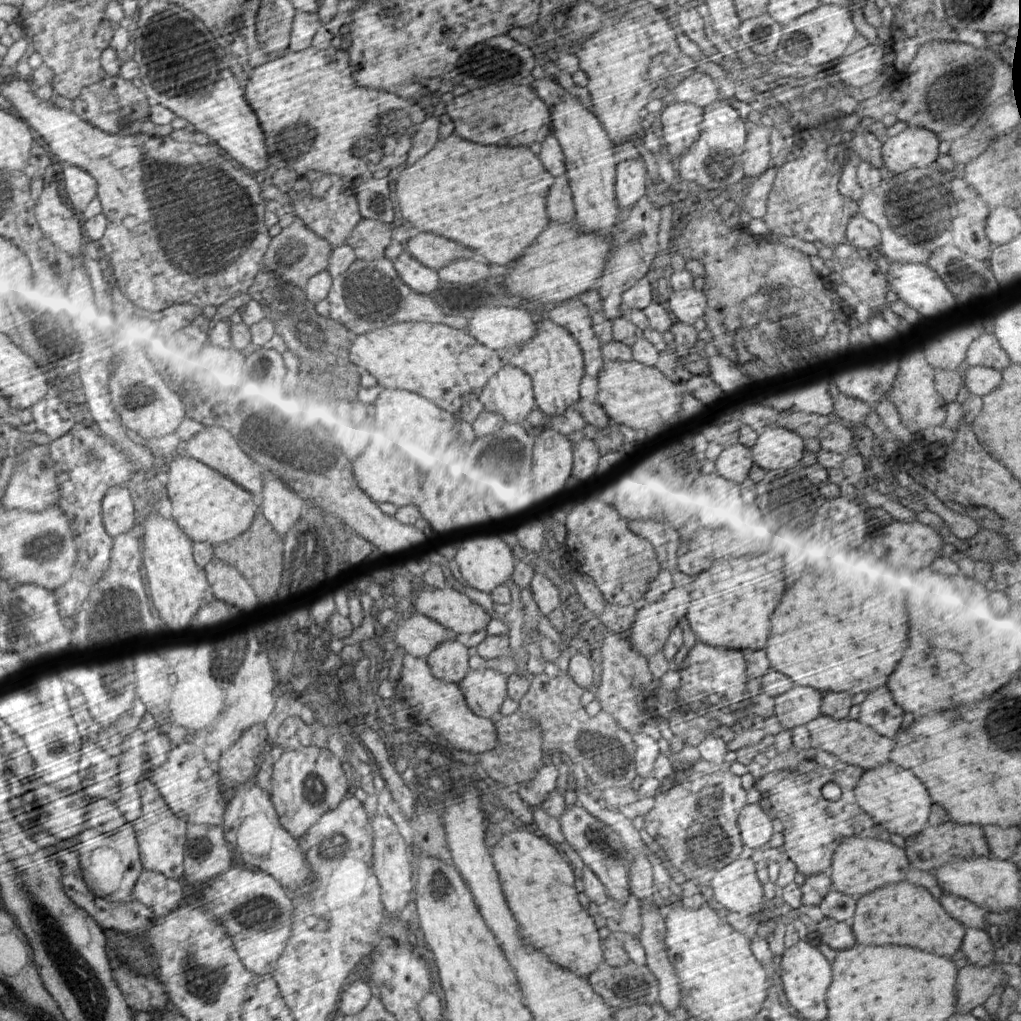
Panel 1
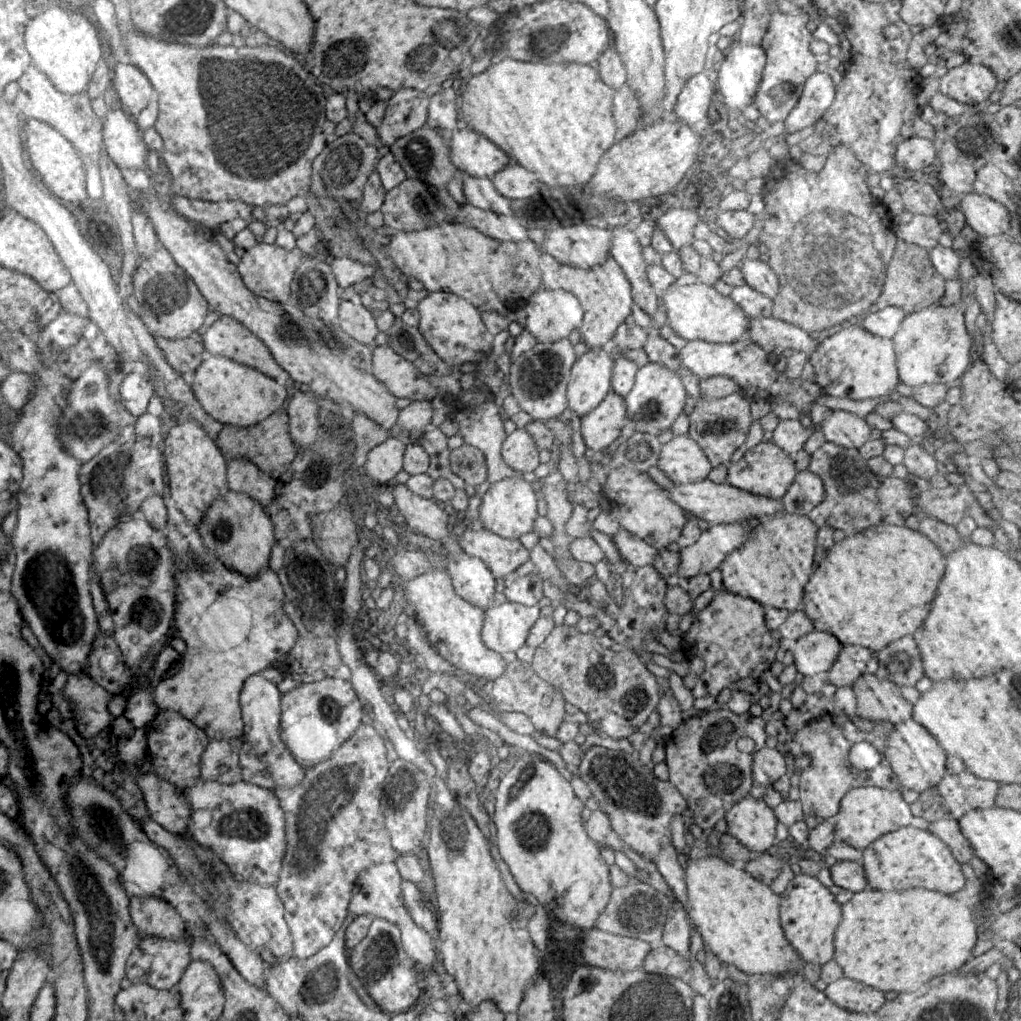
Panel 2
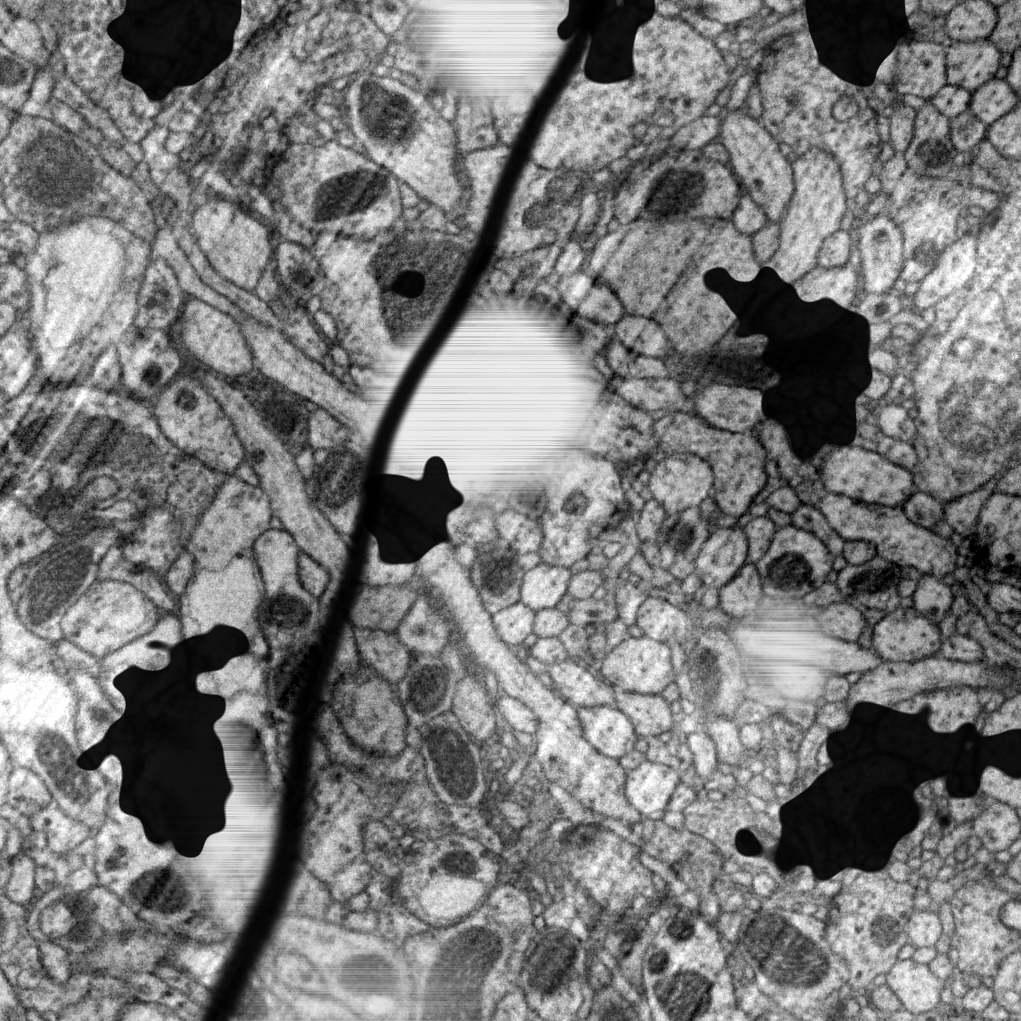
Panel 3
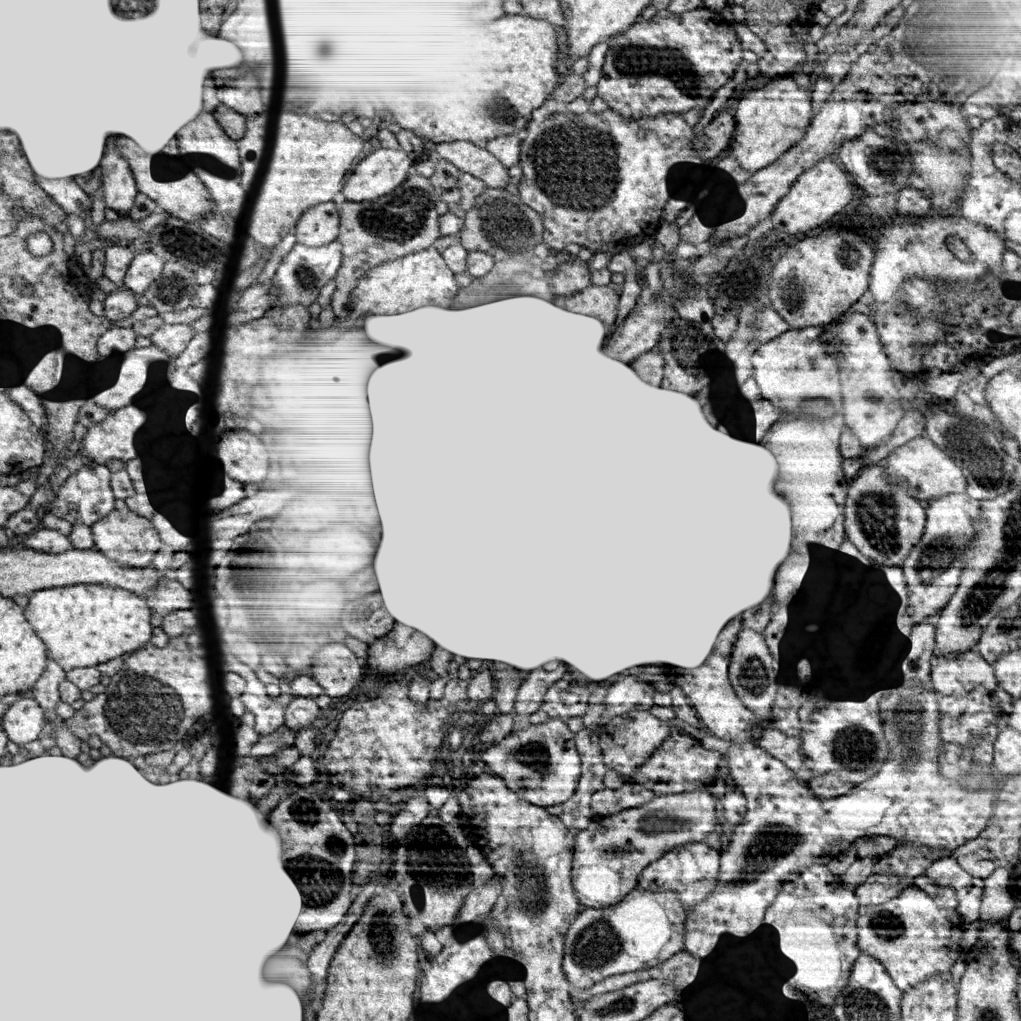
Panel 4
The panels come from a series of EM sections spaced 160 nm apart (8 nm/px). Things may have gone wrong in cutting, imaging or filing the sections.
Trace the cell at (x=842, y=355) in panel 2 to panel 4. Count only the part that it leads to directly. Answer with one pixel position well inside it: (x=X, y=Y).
(x=2, y=440)

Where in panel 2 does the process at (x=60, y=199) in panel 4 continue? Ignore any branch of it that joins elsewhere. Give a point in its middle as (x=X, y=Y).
(x=819, y=94)

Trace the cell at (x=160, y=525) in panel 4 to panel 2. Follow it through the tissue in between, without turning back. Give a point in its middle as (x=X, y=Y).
(x=681, y=458)

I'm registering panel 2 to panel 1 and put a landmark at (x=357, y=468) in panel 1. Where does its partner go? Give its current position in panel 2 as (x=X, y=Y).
(x=378, y=363)

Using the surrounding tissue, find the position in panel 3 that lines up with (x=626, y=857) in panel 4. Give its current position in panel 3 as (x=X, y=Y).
(x=352, y=972)

